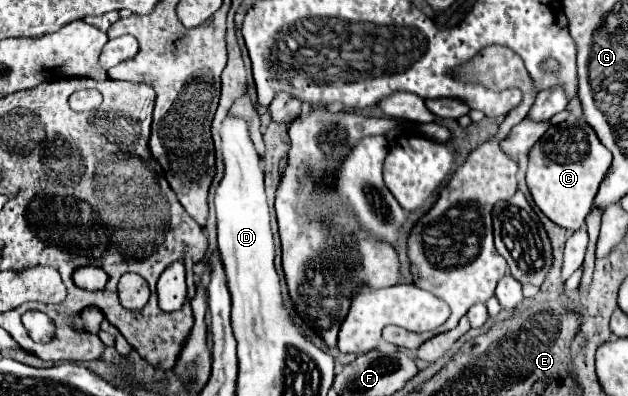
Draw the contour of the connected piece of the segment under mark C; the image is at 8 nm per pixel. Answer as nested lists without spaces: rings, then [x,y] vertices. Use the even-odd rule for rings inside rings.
[[[582,119],[550,127],[530,151],[526,185],[538,209],[556,225],[576,231],[592,209],[598,185],[612,163],[612,153],[600,143],[594,129]]]

